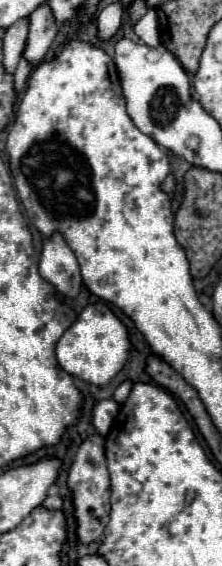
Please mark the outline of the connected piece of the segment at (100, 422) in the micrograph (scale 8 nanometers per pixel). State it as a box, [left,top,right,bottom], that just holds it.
[93,399,119,435]

